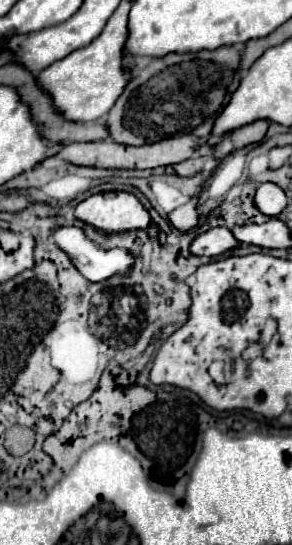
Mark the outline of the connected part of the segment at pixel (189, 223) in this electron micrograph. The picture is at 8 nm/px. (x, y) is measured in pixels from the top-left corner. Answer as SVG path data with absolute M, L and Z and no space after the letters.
M168 214L168 220L180 232L188 232L198 224L198 214Z

